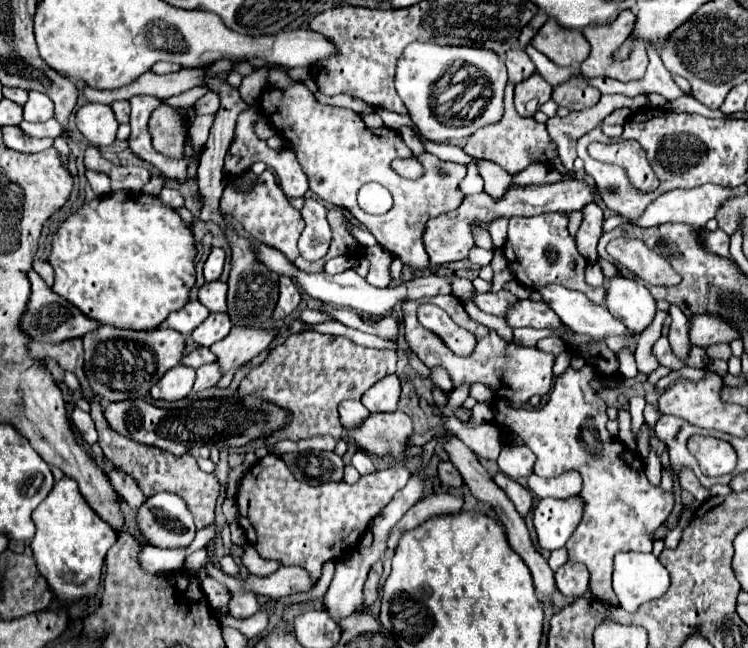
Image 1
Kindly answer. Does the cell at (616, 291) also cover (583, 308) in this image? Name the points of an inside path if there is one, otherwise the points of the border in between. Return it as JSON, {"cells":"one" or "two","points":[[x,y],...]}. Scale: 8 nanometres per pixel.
{"cells":"two","points":[[604,305],[610,311],[610,314],[614,316],[614,318],[621,320],[633,333],[639,333]]}

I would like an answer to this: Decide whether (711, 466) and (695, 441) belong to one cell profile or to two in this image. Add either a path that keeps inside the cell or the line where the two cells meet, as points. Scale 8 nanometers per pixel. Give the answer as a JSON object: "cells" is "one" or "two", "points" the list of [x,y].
{"cells":"one","points":[[704,447]]}

